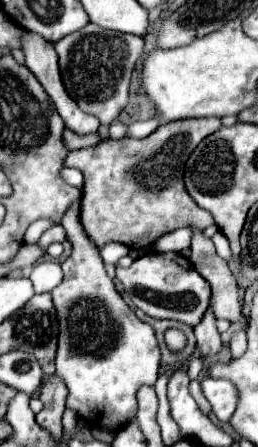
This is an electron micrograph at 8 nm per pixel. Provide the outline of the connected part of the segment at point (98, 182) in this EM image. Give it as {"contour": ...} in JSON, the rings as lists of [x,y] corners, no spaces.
{"contour":[[[194,118],[194,120],[176,120],[156,128],[150,136],[136,140],[104,140],[92,148],[82,148],[68,152],[64,166],[78,168],[84,174],[82,186],[82,206],[80,206],[80,220],[90,238],[102,248],[106,242],[120,242],[130,248],[150,248],[158,240],[158,236],[172,232],[182,226],[190,226],[196,230],[204,230],[214,224],[210,212],[198,208],[192,196],[186,192],[184,186],[184,166],[194,148],[212,132],[220,128],[218,118]]]}

